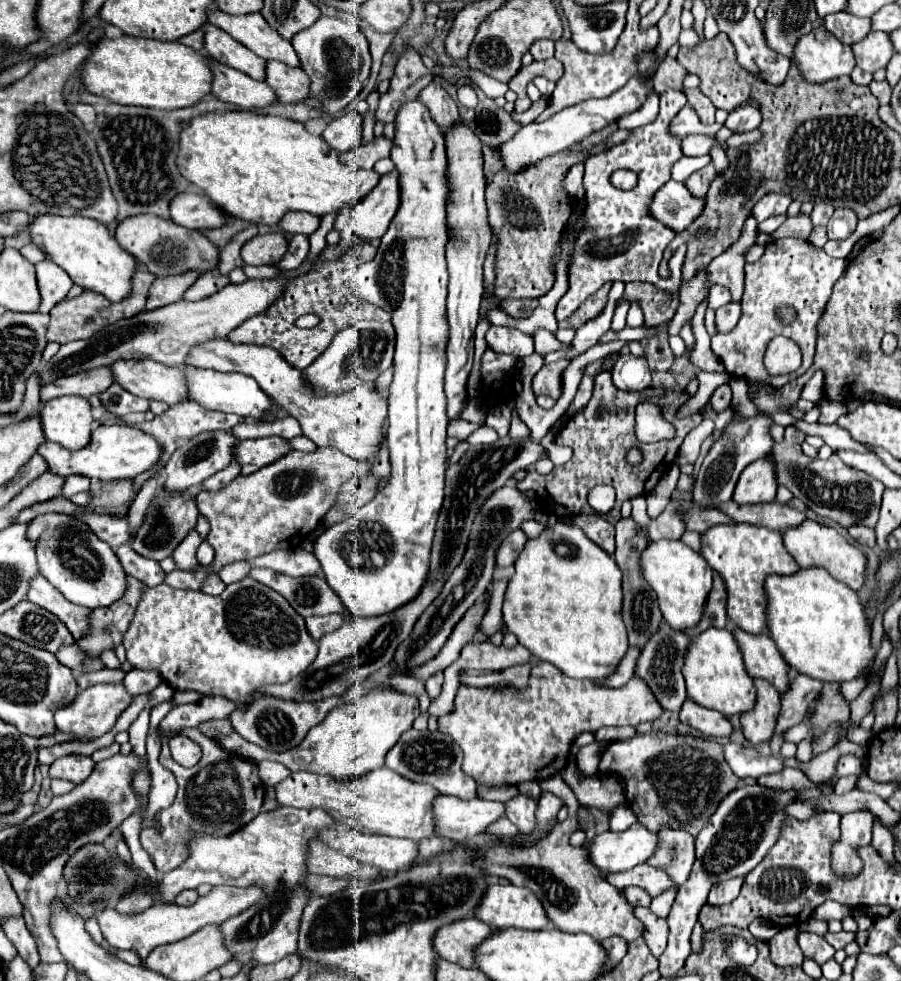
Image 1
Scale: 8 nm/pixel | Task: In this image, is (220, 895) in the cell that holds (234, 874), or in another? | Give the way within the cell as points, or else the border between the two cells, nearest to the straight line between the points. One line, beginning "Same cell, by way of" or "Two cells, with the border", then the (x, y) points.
Two cells, with the border (213, 887), (228, 885), (237, 887), (257, 886), (263, 888), (265, 892), (265, 899), (260, 900), (259, 903), (254, 904), (252, 907)

